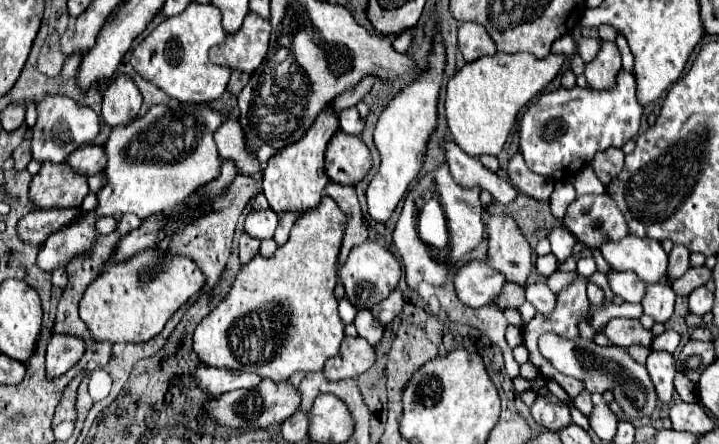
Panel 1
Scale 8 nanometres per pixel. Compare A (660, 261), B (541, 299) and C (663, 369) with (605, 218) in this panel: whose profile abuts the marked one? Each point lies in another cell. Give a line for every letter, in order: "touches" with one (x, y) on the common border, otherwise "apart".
A: touches (614, 240)
B: apart
C: apart

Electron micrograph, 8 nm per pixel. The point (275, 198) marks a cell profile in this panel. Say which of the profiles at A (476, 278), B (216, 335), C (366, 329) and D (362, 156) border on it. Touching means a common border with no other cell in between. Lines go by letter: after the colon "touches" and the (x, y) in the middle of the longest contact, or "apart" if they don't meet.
A: apart
B: touches (314, 210)
C: apart
D: touches (324, 157)

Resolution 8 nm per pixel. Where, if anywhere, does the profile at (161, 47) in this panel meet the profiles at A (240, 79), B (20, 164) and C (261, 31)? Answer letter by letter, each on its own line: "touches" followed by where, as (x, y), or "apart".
A: touches (228, 80)
B: apart
C: touches (214, 62)

